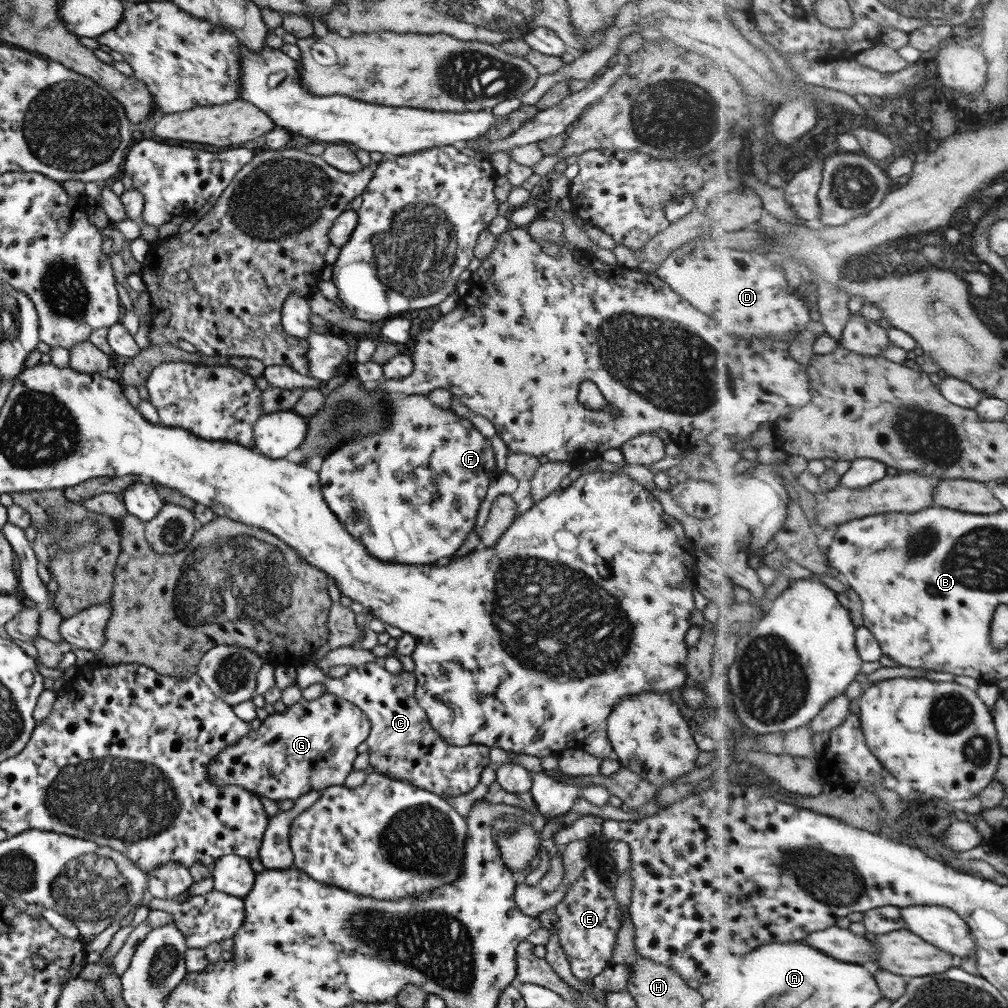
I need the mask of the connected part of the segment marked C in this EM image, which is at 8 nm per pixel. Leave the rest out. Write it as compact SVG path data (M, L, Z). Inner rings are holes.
M307 661L296 663L296 672L296 684L302 690L310 684L323 682L326 693L345 698L368 716L371 720L371 733L363 748L367 750L369 764L374 772L406 781L447 800L474 790L480 783L482 770L492 765L488 757L490 747L454 747L434 731L427 714L415 699L417 675L412 671L403 670L400 674L392 674L377 661L352 666L344 677L336 679L320 674L319 664Z

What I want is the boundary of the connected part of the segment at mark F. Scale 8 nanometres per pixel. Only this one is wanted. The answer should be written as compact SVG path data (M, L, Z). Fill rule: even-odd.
M408 394L404 398L389 398L389 402L385 404L383 419L385 420L383 430L375 432L373 436L349 438L341 446L337 446L332 453L324 456L324 462L322 462L321 470L318 473L322 496L328 503L330 510L334 512L334 516L338 518L338 522L342 522L344 530L358 542L361 542L374 558L389 563L413 565L432 565L447 561L474 530L480 502L486 498L490 482L500 475L491 439L484 437L468 419L456 415L454 411L448 411L434 405L428 399L428 394Z

